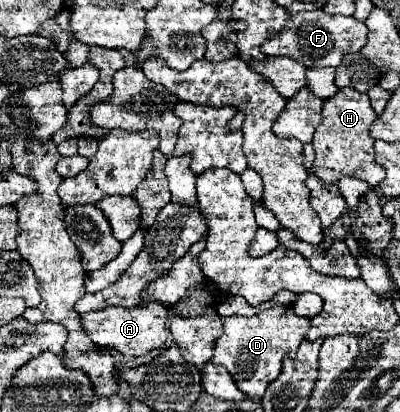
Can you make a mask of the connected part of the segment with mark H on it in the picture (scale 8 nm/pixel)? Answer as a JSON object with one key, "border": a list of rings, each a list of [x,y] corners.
{"border":[[[350,87],[340,89],[334,97],[324,101],[322,117],[324,121],[312,139],[316,151],[312,173],[326,183],[336,183],[340,175],[350,175],[366,181],[370,187],[376,187],[384,177],[384,169],[374,161],[374,139],[370,137],[370,125],[376,119],[376,113],[370,105],[370,97]]]}

